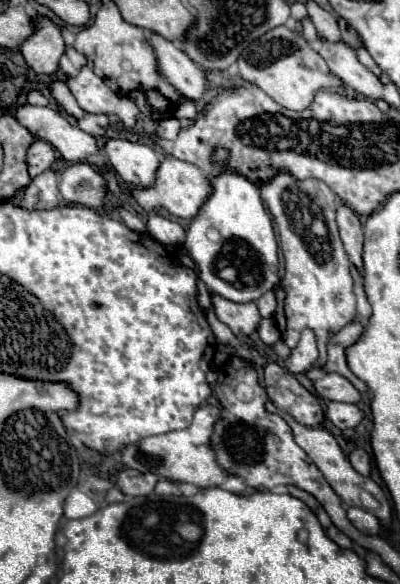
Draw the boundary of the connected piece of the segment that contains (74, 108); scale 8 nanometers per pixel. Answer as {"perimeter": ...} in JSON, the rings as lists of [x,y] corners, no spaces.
{"perimeter":[[[53,82],[51,84],[51,92],[53,92],[53,96],[55,96],[55,100],[73,116],[73,118],[83,118],[87,112],[85,110],[81,110],[79,108],[79,104],[77,104],[77,100],[75,100],[75,96],[71,94],[71,90],[67,88],[67,84],[65,82]]]}

